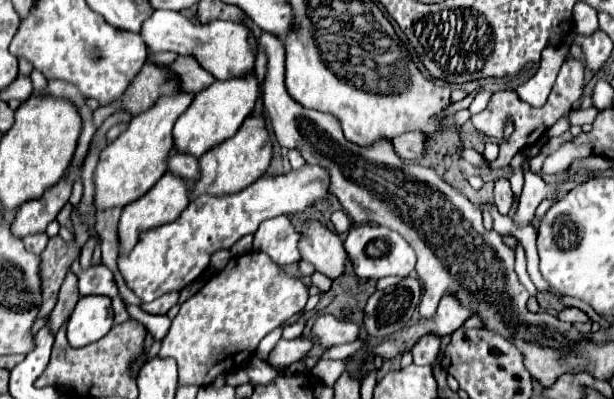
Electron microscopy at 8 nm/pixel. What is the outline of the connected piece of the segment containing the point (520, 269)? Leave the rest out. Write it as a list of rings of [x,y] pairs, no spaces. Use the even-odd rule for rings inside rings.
[[[518,244],[518,246],[515,249],[515,255],[515,272],[518,276],[518,279],[521,282],[521,284],[526,288],[530,296],[535,296],[538,293],[538,291],[533,282],[531,282],[531,279],[529,278],[527,272],[525,250],[520,244]]]

